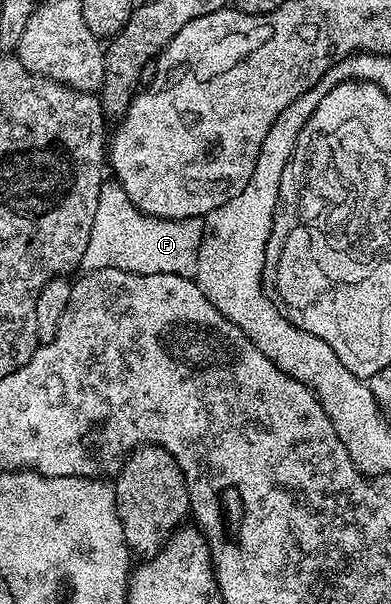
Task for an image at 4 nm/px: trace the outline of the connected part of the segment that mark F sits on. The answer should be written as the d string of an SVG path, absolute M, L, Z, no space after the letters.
M106 181L98 193L98 209L94 212L94 229L86 244L83 266L88 271L122 269L139 275L170 273L187 279L196 278L198 249L204 236L204 219L165 219L146 215L130 201L120 183Z

